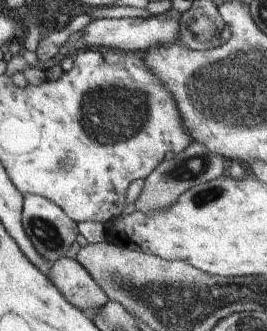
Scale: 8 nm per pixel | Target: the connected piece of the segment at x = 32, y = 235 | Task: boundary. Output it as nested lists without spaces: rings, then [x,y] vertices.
[[[24,196],[22,221],[34,249],[50,265],[66,257],[80,234],[77,223],[53,201],[42,196]]]

